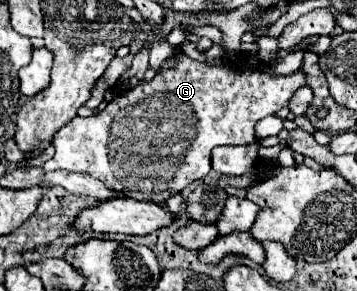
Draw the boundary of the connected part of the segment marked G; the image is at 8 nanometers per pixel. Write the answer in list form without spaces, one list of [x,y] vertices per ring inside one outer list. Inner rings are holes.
[[[179,54],[177,56],[177,62],[173,68],[167,68],[163,72],[157,72],[153,80],[141,80],[137,86],[133,86],[131,90],[115,96],[107,106],[105,110],[101,110],[99,114],[95,116],[89,116],[89,118],[73,118],[71,122],[67,122],[55,136],[53,136],[53,146],[55,146],[55,156],[51,160],[47,160],[43,164],[45,170],[69,170],[69,172],[85,172],[93,178],[99,178],[103,180],[109,188],[121,192],[123,196],[129,196],[133,200],[143,200],[143,202],[165,202],[169,196],[173,196],[175,192],[181,192],[185,186],[189,186],[191,182],[199,180],[199,178],[205,178],[211,170],[211,150],[215,146],[221,146],[221,144],[227,144],[227,146],[239,146],[239,144],[251,144],[257,140],[255,136],[255,124],[269,116],[269,114],[277,114],[281,108],[287,108],[289,106],[289,98],[293,96],[293,92],[303,86],[307,80],[307,74],[303,70],[297,70],[289,76],[275,76],[275,74],[269,74],[267,70],[263,70],[261,64],[251,64],[247,60],[247,56],[239,56],[235,62],[225,62],[221,66],[209,66],[205,62],[197,62],[185,54]]]

